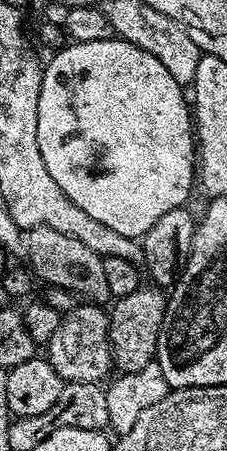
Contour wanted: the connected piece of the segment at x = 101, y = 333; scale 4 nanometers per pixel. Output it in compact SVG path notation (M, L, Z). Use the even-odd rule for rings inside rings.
M78 304L70 315L63 317L50 341L45 343L45 357L56 368L56 372L66 382L103 381L109 370L112 370L110 356L110 316L101 305ZM103 310L103 311L102 311Z

